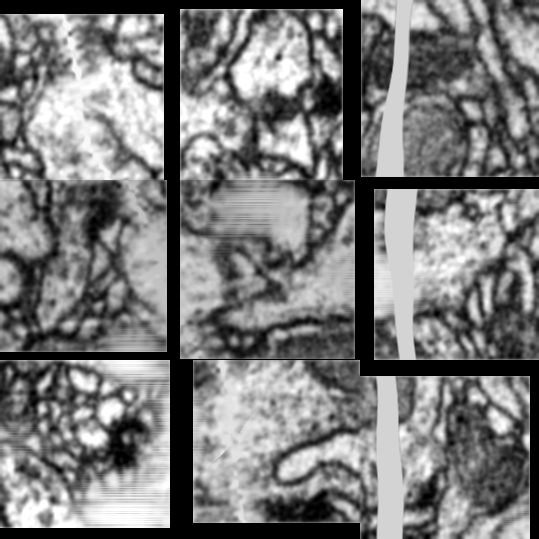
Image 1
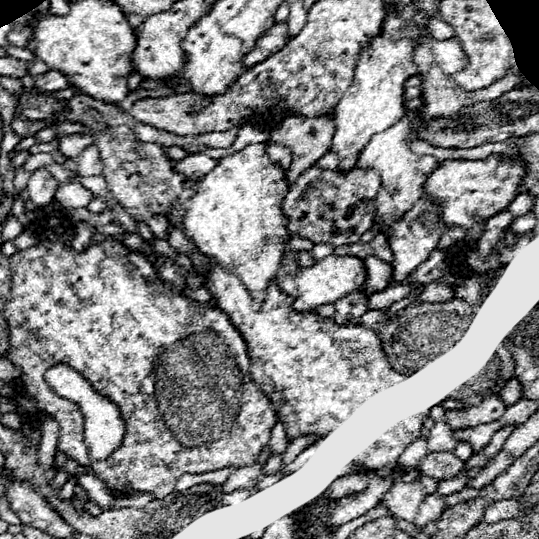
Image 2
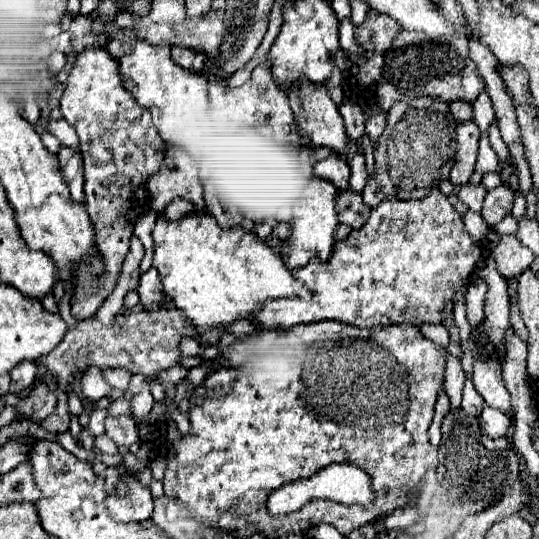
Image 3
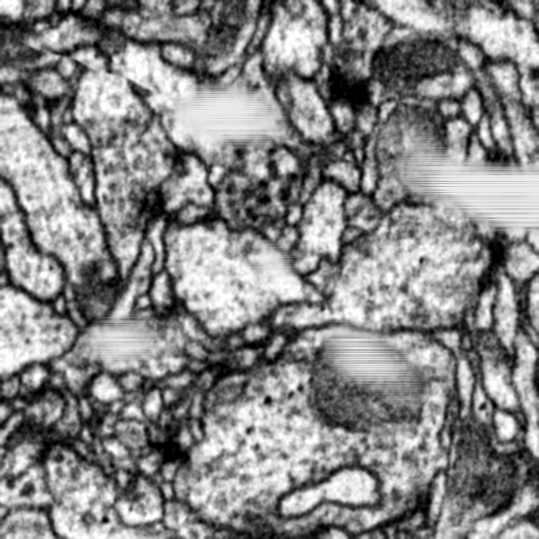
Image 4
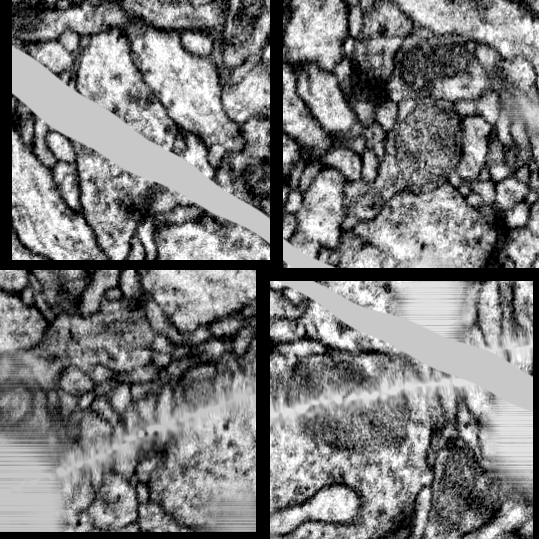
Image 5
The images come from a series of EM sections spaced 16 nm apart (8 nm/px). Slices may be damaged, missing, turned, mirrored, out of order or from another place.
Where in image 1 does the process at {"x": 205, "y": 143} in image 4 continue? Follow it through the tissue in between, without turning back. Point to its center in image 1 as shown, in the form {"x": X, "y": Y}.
{"x": 139, "y": 113}

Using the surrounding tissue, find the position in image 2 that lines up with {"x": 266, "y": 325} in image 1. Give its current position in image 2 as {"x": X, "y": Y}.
{"x": 224, "y": 306}

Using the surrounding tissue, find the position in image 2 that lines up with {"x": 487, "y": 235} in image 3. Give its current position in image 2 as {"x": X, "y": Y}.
{"x": 410, "y": 469}

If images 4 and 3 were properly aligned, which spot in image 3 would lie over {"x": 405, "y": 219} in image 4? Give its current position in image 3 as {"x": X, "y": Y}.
{"x": 395, "y": 216}

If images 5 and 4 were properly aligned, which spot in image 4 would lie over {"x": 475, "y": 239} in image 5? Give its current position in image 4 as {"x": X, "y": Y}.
{"x": 472, "y": 255}

